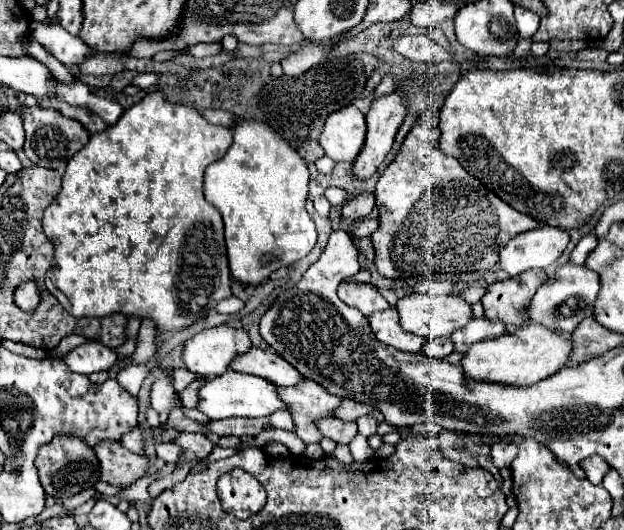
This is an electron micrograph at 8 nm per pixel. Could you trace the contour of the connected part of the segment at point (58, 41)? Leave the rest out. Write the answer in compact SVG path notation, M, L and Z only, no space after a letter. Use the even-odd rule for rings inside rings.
M31 23L29 37L43 45L47 53L57 57L65 65L79 63L83 57L93 53L79 37L61 29L61 25L45 25L45 23Z

